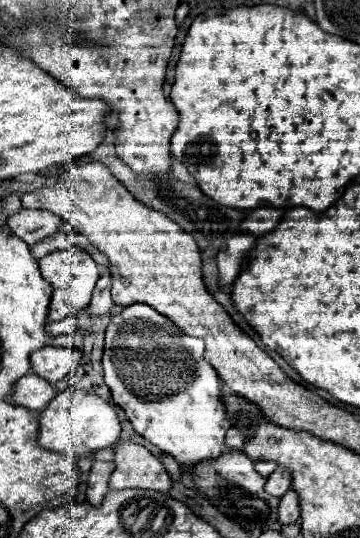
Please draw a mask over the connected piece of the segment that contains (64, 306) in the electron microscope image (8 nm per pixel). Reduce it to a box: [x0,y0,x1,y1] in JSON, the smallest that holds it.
[40,245,100,321]

